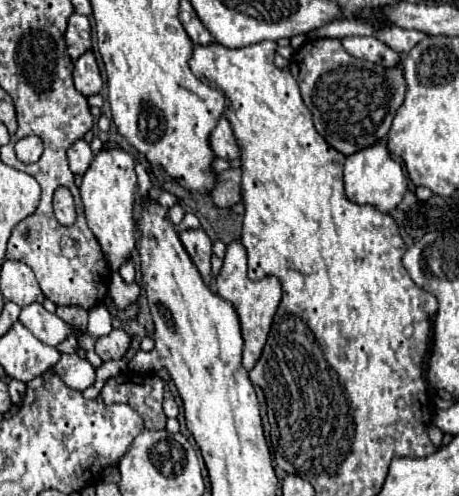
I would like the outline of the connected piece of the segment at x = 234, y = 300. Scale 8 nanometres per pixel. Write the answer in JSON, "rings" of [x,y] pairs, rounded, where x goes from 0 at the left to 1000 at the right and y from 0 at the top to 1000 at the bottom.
{"rings":[[[514,482],[492,502],[484,546],[471,558],[471,579],[475,579],[475,595],[484,603],[501,607],[510,615],[519,639],[523,639],[527,675],[532,675],[527,736],[545,748],[571,716],[571,704],[575,704],[597,631],[601,631],[610,599],[614,599],[614,571],[606,567],[606,558],[575,558],[575,563],[562,563],[562,567],[545,567],[540,550],[536,550],[536,498],[523,490],[523,482]]]}

